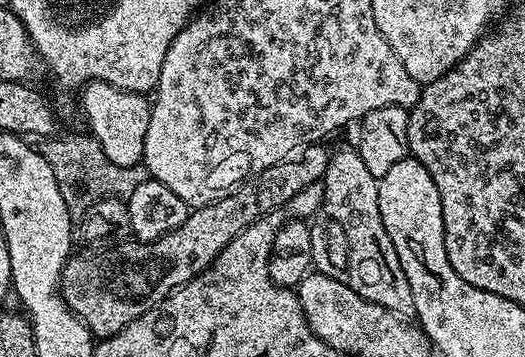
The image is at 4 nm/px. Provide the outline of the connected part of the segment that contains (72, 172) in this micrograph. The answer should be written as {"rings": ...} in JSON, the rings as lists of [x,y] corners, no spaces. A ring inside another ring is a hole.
{"rings":[[[90,134],[73,135],[71,137],[51,137],[42,140],[38,151],[48,162],[53,175],[57,179],[58,187],[61,189],[68,207],[75,209],[77,205],[81,207],[88,204],[89,199],[98,198],[100,194],[107,189],[110,194],[116,198],[127,200],[133,195],[138,185],[150,178],[147,167],[139,164],[137,166],[119,166],[114,165],[105,157],[100,143]],[[89,197],[88,199],[86,199]]]}

